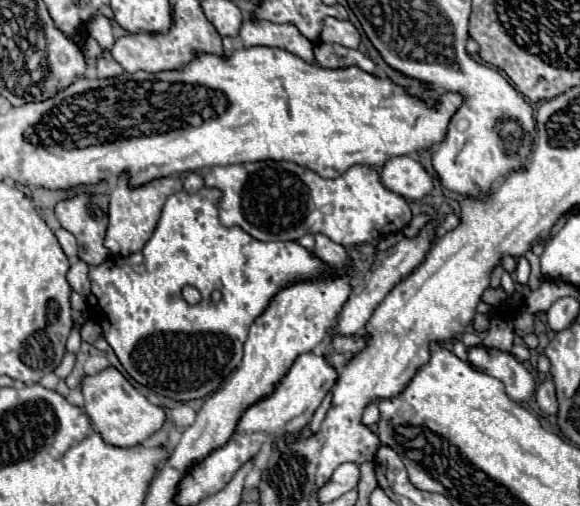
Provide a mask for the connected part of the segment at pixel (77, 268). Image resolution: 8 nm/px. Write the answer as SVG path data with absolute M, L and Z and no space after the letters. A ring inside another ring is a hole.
M74 261L66 273L70 287L80 293L80 295L88 295L90 293L90 281L88 281L88 265L84 261Z

